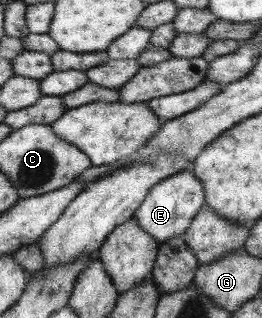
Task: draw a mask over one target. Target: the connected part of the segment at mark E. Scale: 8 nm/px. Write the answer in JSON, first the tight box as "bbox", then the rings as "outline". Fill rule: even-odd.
{"bbox":[132,168,204,243],"outline":[[[185,168],[153,184],[132,217],[145,234],[155,239],[157,243],[162,243],[171,237],[182,236],[193,216],[204,204],[204,199],[201,182],[191,174],[189,168]]]}

